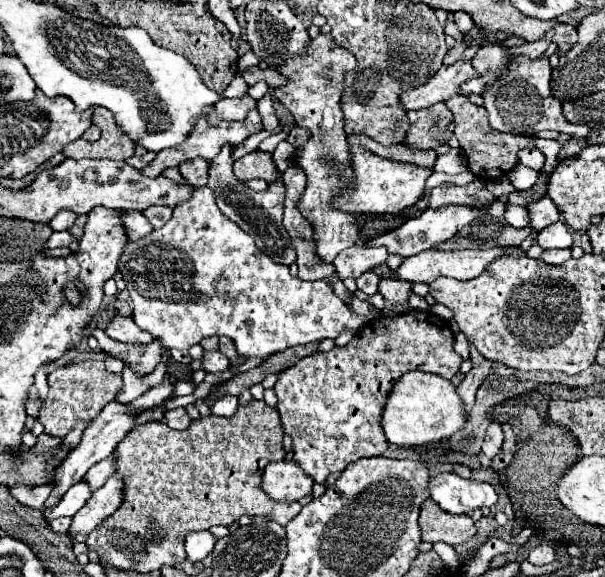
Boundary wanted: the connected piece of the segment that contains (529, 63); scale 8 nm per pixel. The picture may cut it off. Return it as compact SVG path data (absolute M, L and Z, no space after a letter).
M526 55L506 61L506 73L488 83L482 93L484 107L490 115L490 125L502 133L534 135L542 129L554 129L570 133L574 137L588 135L588 127L570 123L562 113L562 103L550 91L550 61L548 57L530 59Z

